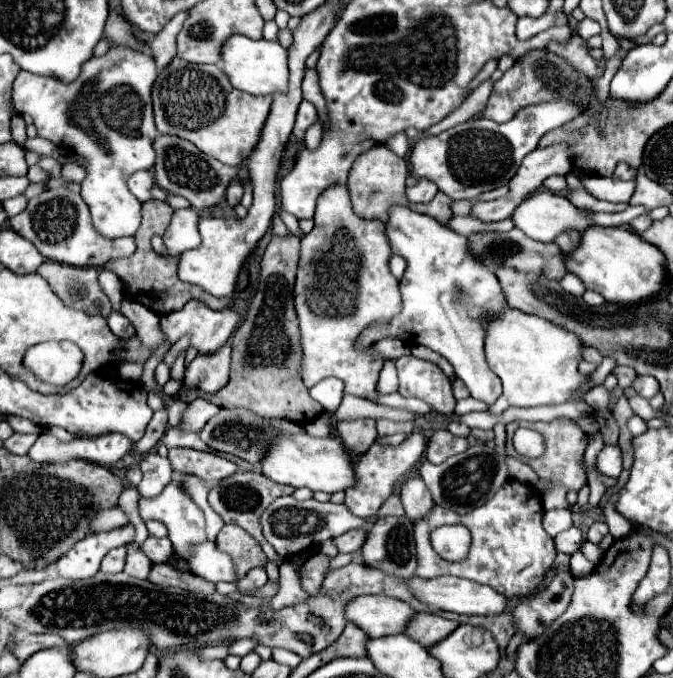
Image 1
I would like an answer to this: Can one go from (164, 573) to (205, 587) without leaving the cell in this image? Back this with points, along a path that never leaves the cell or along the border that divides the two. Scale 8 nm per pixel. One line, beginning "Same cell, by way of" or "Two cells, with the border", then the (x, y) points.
Same cell, by way of (185, 579)

